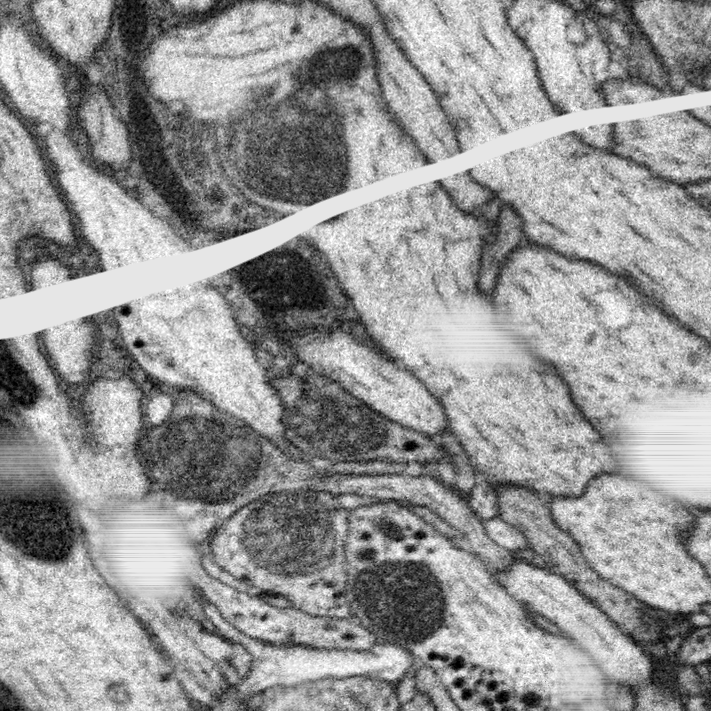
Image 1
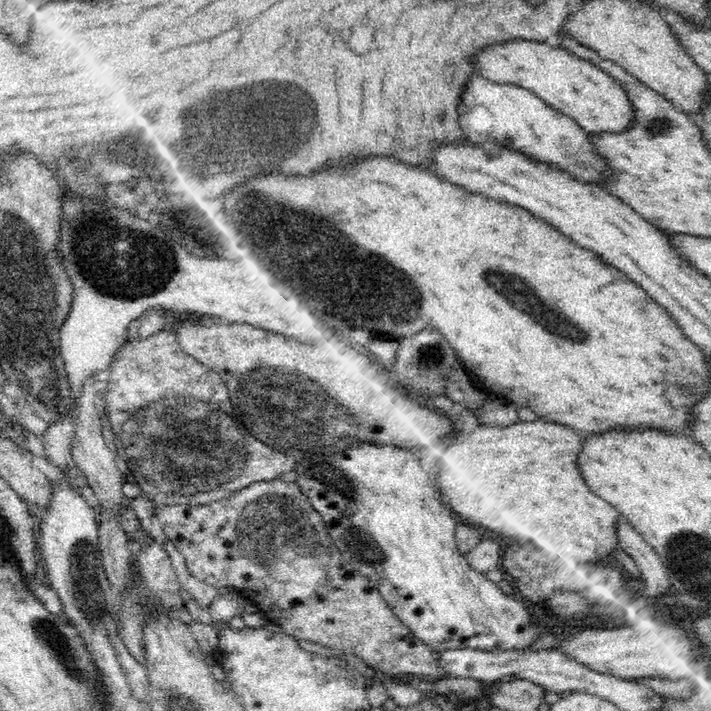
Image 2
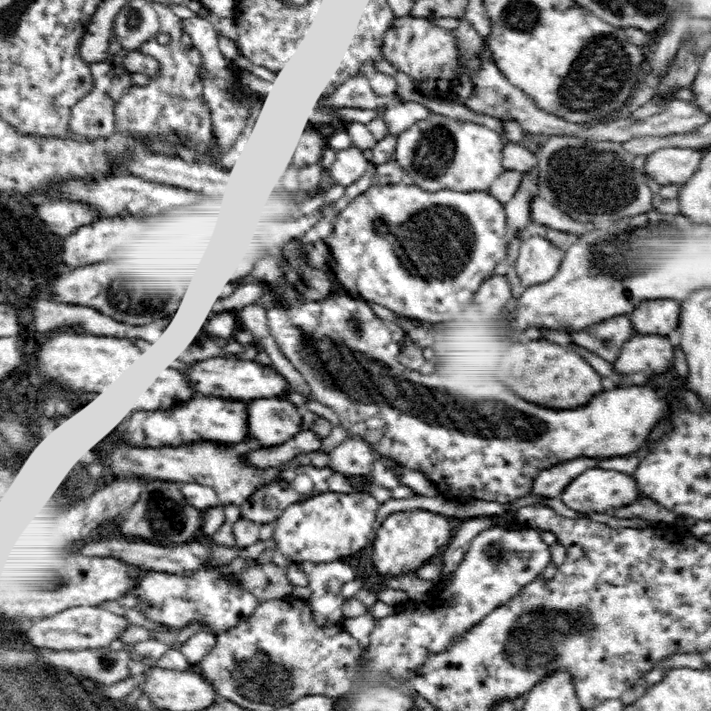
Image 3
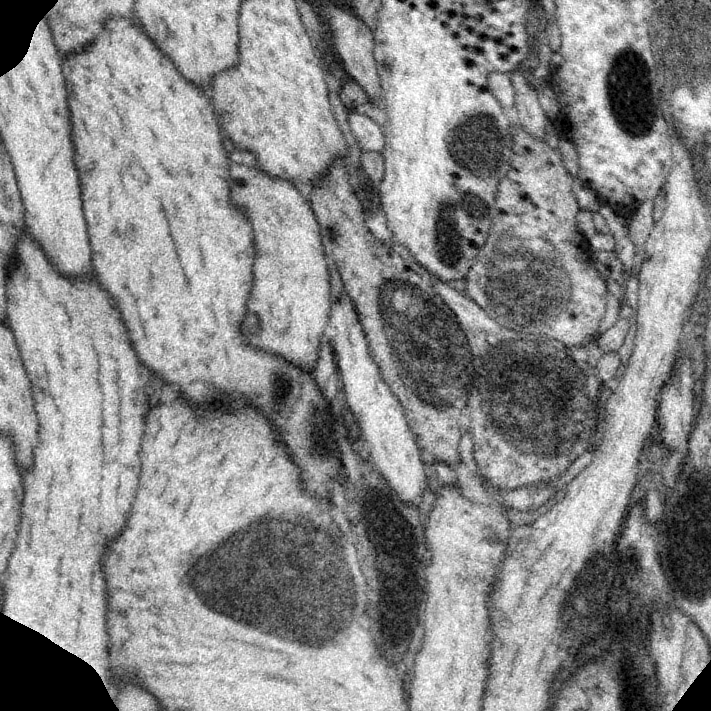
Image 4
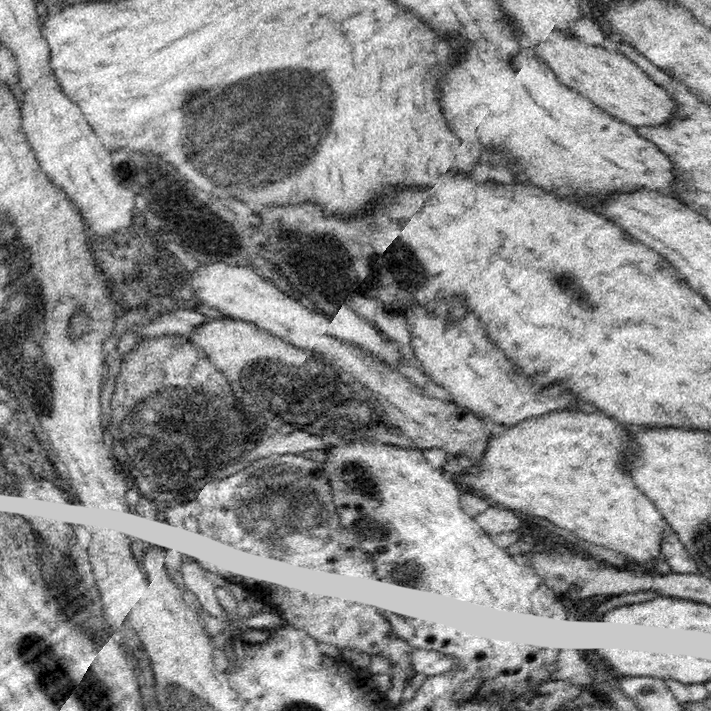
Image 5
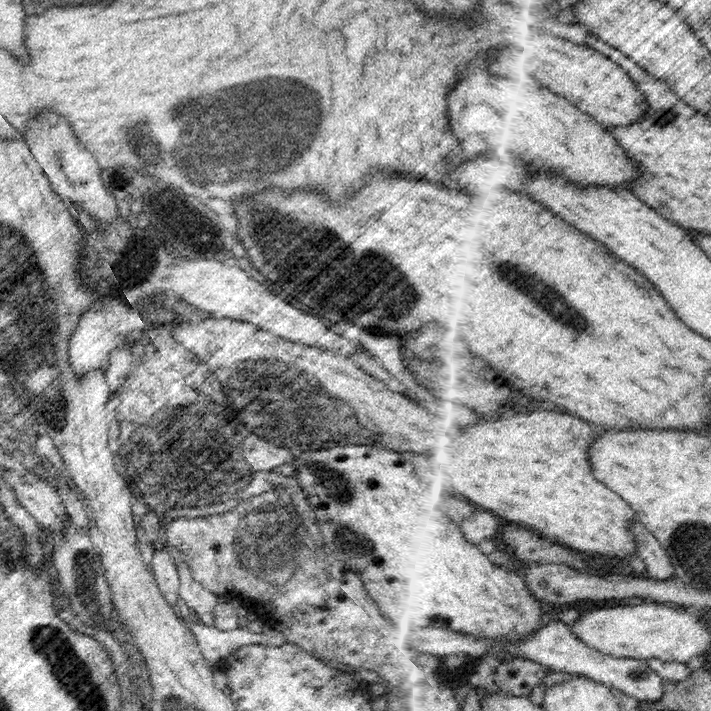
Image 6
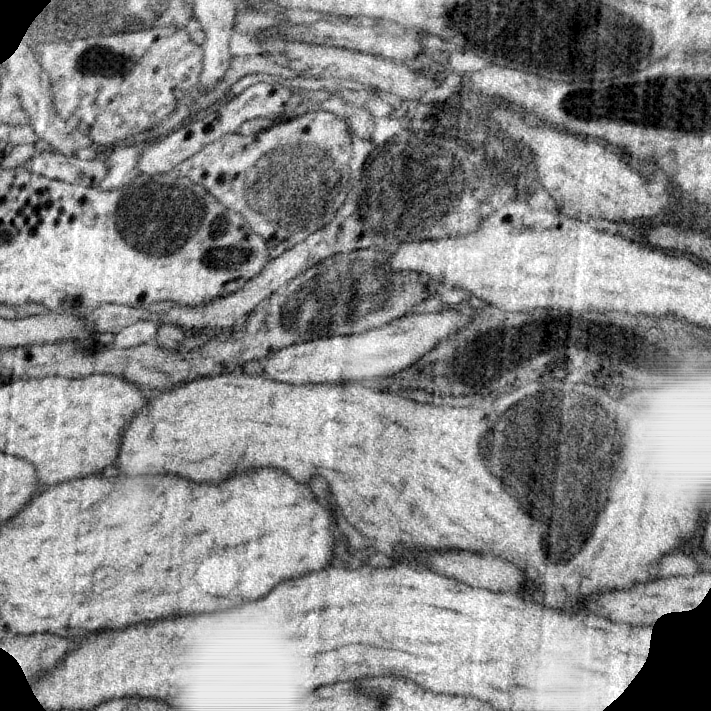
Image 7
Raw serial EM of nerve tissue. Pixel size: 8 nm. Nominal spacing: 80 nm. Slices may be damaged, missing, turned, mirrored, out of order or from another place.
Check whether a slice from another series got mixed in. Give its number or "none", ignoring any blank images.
3

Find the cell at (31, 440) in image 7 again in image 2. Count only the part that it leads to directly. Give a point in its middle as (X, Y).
(524, 480)

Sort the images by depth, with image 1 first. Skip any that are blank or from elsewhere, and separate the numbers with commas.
1, 7, 4, 5, 6, 2

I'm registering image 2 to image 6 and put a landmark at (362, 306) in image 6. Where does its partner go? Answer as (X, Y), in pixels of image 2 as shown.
(366, 304)

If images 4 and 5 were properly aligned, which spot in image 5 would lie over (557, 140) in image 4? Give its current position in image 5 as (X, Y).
(345, 653)

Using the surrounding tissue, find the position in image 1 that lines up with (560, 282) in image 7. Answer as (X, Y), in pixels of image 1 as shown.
(154, 250)

